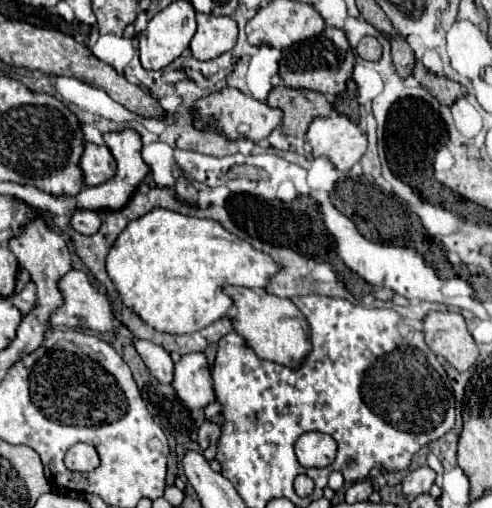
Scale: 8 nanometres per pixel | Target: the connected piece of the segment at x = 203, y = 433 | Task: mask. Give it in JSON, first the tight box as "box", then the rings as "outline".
{"box":[198,421,220,449],"outline":[[[204,421],[204,425],[198,431],[198,445],[200,445],[200,449],[216,445],[218,437],[220,437],[220,427],[210,423],[210,421]]]}

